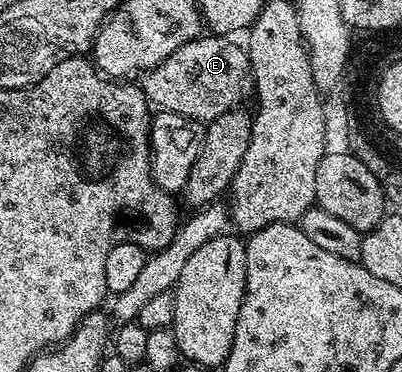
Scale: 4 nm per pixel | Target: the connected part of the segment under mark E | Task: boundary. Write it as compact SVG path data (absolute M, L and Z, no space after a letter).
M213 33L203 34L201 37L188 41L176 49L166 58L159 67L154 67L145 72L144 81L140 86L145 93L147 100L158 111L171 111L180 113L180 117L188 117L199 125L211 123L216 117L235 110L245 93L246 87L251 86L252 76L250 74L250 56L245 50L242 51L234 44L235 40L230 37L223 37Z

